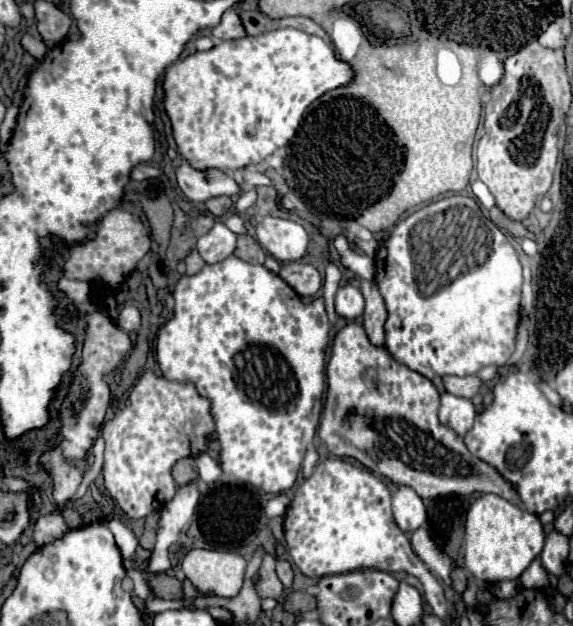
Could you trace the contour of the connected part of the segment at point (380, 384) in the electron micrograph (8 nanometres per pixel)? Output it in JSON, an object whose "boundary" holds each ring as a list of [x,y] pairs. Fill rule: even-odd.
{"boundary":[[[347,323],[335,337],[327,365],[327,401],[319,437],[335,457],[353,457],[391,483],[415,489],[423,499],[439,495],[497,493],[521,507],[517,489],[489,463],[475,457],[449,427],[437,419],[435,385],[397,363],[383,347],[373,347],[363,325]]]}

